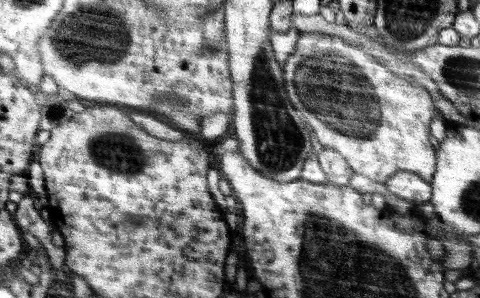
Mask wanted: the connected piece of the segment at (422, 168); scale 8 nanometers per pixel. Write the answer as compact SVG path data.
M308 32L298 36L294 51L286 58L284 83L292 106L309 112L308 124L322 147L338 152L354 172L384 183L400 170L406 170L432 182L436 152L430 144L430 122L434 118L448 120L438 112L434 100L418 82L398 77L360 46L353 46L338 36Z

